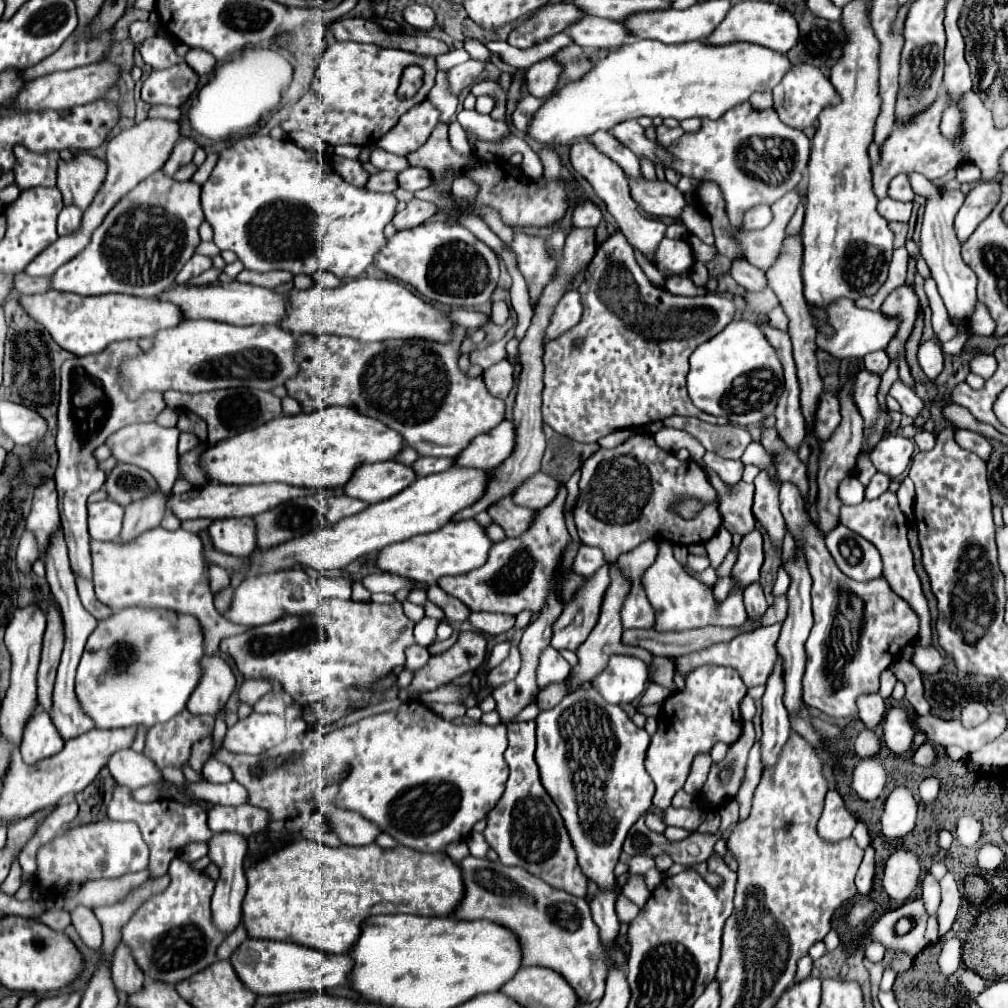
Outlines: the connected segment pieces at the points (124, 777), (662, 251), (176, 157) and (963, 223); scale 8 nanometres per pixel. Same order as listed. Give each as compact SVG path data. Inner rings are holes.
M139 728L133 745L125 751L117 751L109 759L107 767L119 785L139 789L145 785L159 783L163 779L161 769L157 769L157 765L142 753L146 734L146 729Z
M663 239L657 249L657 265L661 273L681 273L693 263L693 253L687 241Z
M181 137L181 139L177 141L175 149L171 151L171 157L169 157L167 163L163 165L163 171L165 171L167 175L173 175L181 165L191 163L193 153L195 153L197 147L199 147L199 145L197 145L197 141L195 141L193 137Z
M981 181L967 193L965 203L955 219L955 231L961 243L965 243L965 237L969 237L971 231L993 211L999 197L999 181Z

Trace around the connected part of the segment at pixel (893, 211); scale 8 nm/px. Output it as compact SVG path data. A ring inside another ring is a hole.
M891 197L881 199L877 209L887 221L909 221L909 217L911 217L911 203L893 201Z

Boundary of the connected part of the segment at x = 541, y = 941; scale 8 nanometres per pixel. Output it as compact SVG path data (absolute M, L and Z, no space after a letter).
M469 855L457 865L463 873L465 891L457 909L451 913L453 919L487 919L507 927L521 943L523 965L539 965L557 971L573 987L579 1003L601 999L607 975L607 949L599 941L599 927L593 923L585 899L555 889L543 879L521 871L521 867L507 867L499 861Z

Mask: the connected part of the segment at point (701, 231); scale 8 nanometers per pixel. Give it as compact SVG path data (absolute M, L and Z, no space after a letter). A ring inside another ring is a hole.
M689 205L685 207L685 215L681 219L685 223L685 227L689 229L691 235L699 237L703 243L707 245L713 245L715 243L715 237L713 237L713 225L709 219L705 219L705 213L701 213L697 207Z

